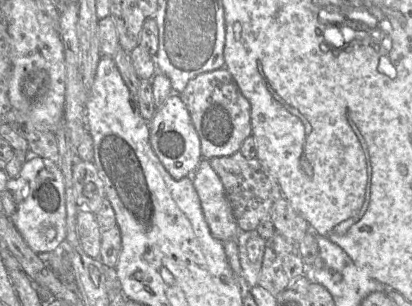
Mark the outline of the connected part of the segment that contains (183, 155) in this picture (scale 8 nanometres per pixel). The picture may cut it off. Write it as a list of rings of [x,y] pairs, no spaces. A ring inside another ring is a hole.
[[[171,93],[165,103],[156,109],[148,126],[152,149],[168,173],[175,180],[193,174],[202,160],[201,143],[181,96]]]

